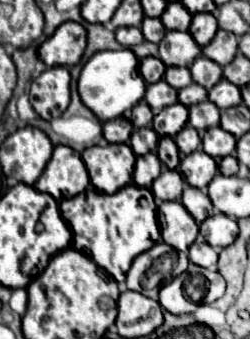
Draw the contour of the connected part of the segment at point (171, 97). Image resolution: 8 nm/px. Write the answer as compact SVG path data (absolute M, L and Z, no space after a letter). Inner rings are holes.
M161 79L157 83L147 85L145 101L153 109L153 113L159 113L163 107L169 107L169 105L175 105L177 103L177 91Z

